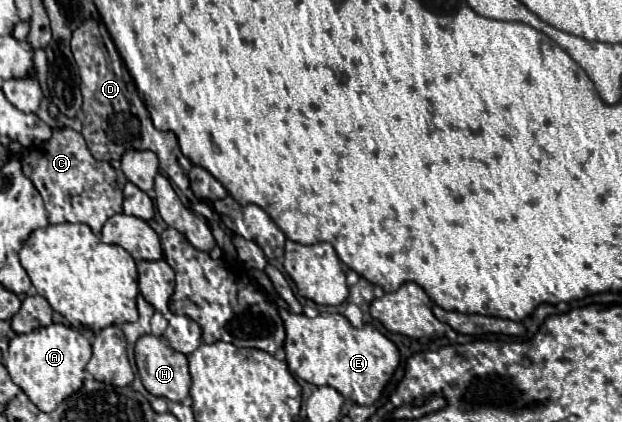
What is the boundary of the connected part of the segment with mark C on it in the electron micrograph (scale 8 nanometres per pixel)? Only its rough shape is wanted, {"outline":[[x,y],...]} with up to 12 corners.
{"outline":[[53,130],[21,156],[49,224],[95,236],[123,212],[121,170]]}

